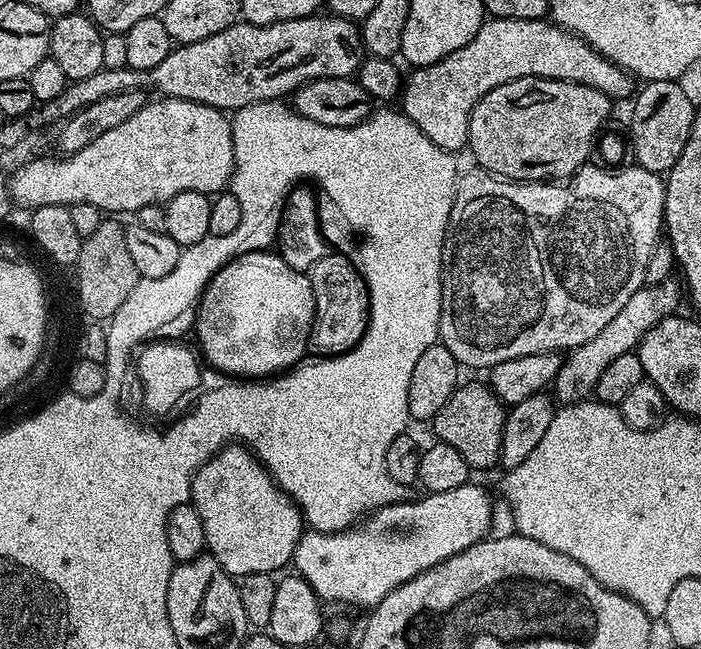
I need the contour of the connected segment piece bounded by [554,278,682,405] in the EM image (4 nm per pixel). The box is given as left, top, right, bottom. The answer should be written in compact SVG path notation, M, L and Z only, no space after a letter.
M676 278L663 280L661 284L645 284L634 294L630 294L626 306L622 306L622 310L618 310L618 314L614 314L610 323L602 326L602 330L598 330L598 334L594 334L590 342L571 349L570 354L563 357L554 385L555 399L565 405L577 404L579 400L591 397L595 393L598 378L602 378L602 370L606 370L606 366L610 366L614 358L622 358L622 354L633 351L640 339L658 322L662 322L662 318L677 315L681 311L680 296L682 300L682 284Z

